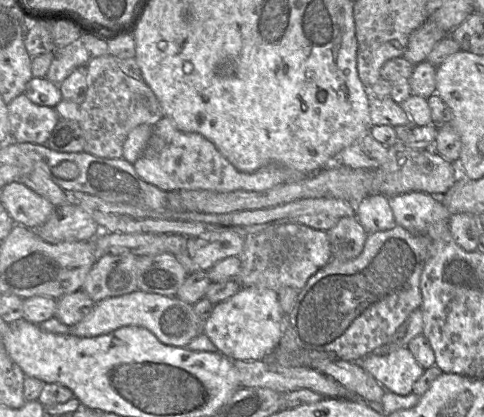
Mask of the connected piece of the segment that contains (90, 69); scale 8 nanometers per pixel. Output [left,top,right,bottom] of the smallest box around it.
[79,54,164,158]

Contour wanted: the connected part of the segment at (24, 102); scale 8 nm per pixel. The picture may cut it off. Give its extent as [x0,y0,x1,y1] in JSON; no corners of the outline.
[8,93,60,145]

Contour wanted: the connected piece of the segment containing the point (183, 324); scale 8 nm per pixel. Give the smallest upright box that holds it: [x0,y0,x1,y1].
[70,290,205,347]

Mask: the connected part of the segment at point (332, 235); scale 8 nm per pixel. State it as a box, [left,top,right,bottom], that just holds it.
[326,216,368,260]

